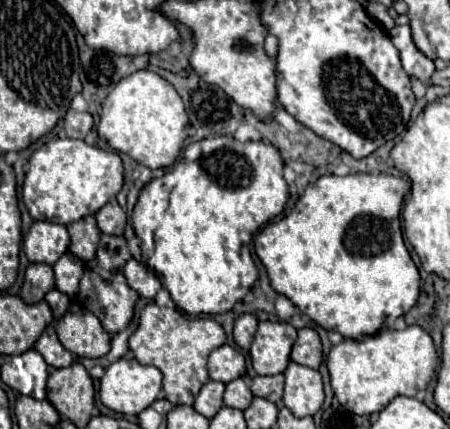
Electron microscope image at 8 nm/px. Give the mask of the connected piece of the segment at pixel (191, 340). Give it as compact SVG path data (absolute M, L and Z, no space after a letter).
M150 303L140 313L140 323L128 345L140 365L154 365L162 371L162 391L172 405L192 405L200 387L208 381L208 355L226 341L224 329L214 319L188 319L178 309Z

